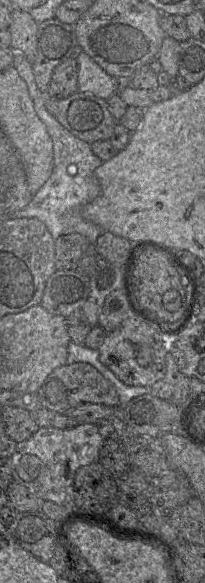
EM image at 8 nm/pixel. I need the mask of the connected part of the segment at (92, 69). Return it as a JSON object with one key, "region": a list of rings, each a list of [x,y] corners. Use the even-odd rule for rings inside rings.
{"region":[[[80,50],[78,62],[78,89],[90,92],[104,100],[115,93],[114,78],[107,74],[88,54]]]}

